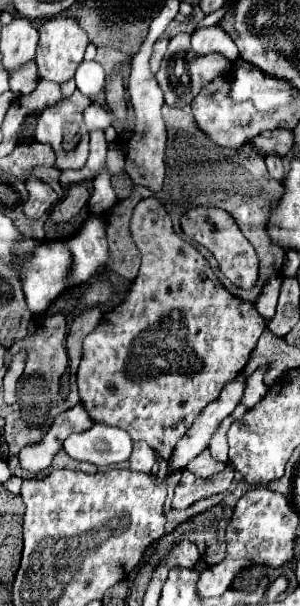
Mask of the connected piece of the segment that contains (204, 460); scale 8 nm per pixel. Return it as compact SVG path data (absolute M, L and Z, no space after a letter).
M204 449L204 451L194 459L194 461L190 461L190 465L188 465L186 469L188 469L188 471L192 471L194 475L202 477L202 479L208 479L208 477L212 477L212 475L220 473L224 467L226 467L224 463L218 463L216 459L212 459L210 451L208 451L208 449Z

